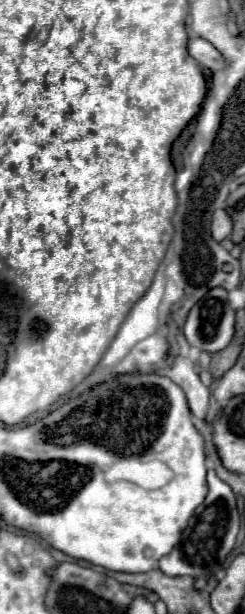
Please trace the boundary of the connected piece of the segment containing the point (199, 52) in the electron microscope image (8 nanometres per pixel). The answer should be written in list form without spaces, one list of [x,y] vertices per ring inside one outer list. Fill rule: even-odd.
[[[190,38],[188,40],[188,54],[204,68],[216,70],[222,66],[222,56],[220,52],[206,40],[202,38]]]

